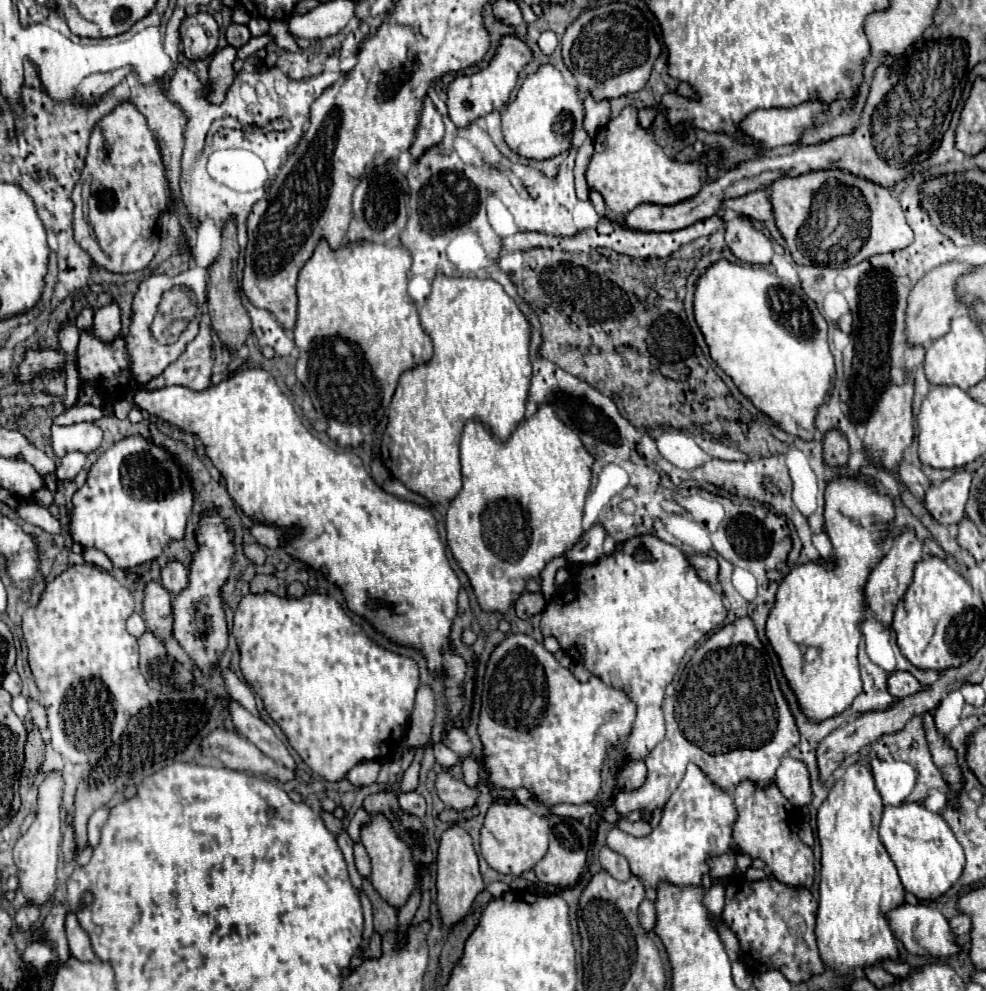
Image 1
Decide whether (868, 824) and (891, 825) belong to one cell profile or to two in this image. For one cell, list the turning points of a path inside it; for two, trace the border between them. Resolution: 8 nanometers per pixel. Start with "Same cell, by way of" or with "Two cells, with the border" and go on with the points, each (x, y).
Two cells, with the border (885, 806), (879, 827), (880, 842), (882, 842), (892, 862), (896, 865), (907, 893)

